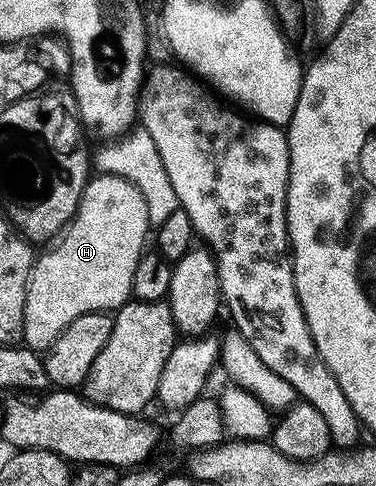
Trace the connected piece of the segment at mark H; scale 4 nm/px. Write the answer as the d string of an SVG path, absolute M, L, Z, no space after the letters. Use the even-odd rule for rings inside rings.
M98 174L90 178L82 194L81 203L59 241L49 247L54 246L50 251L45 251L42 255L40 252L36 256L33 269L29 273L23 321L24 346L30 347L32 351L45 353L77 317L91 314L92 311L109 313L130 302L133 293L131 277L135 277L135 265L139 265L139 257L146 250L145 238L148 235L150 238L147 205L143 201L143 193L139 193L135 185L114 175Z

